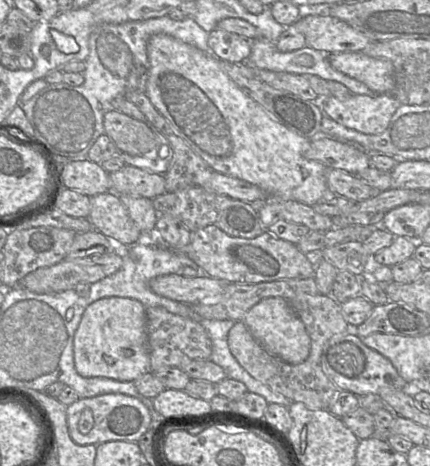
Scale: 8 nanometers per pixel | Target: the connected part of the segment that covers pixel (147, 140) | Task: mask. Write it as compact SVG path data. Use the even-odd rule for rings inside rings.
M115 109L105 113L104 131L120 152L132 156L146 154L152 158L155 158L155 152L160 155L162 140L156 137L150 127Z

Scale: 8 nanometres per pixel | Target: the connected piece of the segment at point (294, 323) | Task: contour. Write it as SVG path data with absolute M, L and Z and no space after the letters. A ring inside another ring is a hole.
M281 297L265 298L245 314L243 322L256 341L286 363L300 364L308 358L311 348L310 336L287 300Z

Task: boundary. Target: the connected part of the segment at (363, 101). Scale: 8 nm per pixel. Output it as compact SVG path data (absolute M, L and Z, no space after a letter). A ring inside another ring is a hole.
M376 94L373 97L352 95L347 100L339 100L334 96L329 96L321 100L322 117L324 110L324 113L338 124L368 135L379 135L383 133L387 129L396 110L402 105L391 94Z

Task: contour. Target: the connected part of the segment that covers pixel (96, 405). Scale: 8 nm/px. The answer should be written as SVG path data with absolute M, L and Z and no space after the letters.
M104 394L79 398L67 406L68 430L78 445L98 445L108 441L138 442L153 427L148 408L137 398L125 394Z

